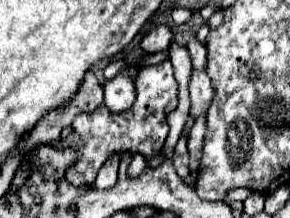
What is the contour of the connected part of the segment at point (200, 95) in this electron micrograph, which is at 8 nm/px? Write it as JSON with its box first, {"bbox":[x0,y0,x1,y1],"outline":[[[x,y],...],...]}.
{"bbox":[190,70,214,118],"outline":[[[192,70],[192,78],[190,78],[190,114],[194,118],[198,118],[200,114],[204,114],[210,106],[210,100],[214,98],[214,90],[210,84],[210,78],[204,70]]]}

